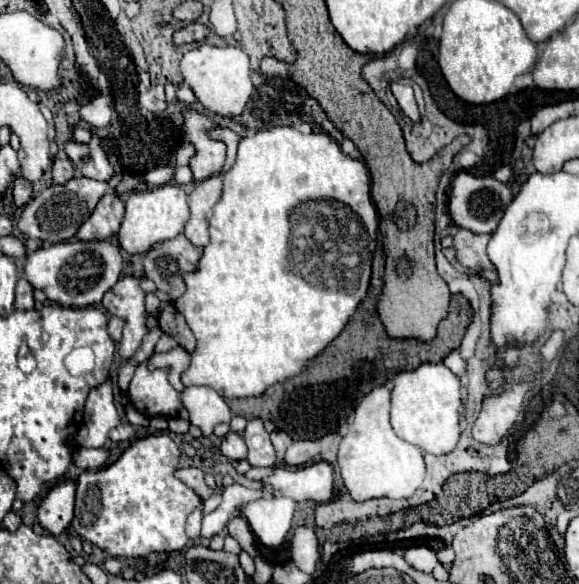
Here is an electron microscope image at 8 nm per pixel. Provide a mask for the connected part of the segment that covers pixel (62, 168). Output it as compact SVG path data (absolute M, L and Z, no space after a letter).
M55 160L53 162L53 184L65 184L75 176L75 166L69 160Z

